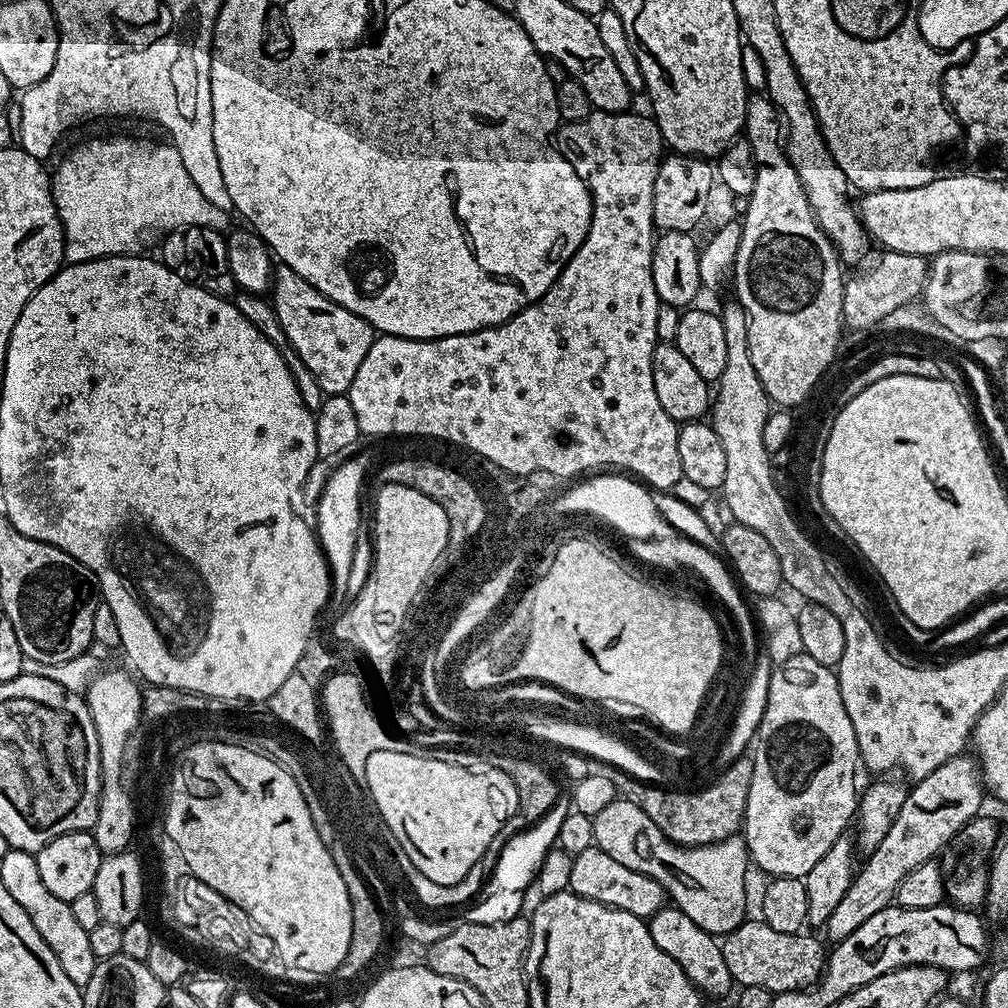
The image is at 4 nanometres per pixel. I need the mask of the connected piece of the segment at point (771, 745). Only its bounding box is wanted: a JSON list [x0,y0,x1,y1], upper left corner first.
[742,652,861,877]

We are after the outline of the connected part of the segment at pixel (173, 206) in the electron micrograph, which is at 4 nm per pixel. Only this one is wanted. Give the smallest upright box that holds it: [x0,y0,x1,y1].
[50,136,229,264]

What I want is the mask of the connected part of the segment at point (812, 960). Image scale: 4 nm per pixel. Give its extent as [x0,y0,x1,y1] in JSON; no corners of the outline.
[720,919,826,992]

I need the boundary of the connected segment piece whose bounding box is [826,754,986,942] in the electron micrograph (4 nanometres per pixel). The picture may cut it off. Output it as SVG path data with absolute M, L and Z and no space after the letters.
M961 754L942 762L938 770L926 774L926 778L915 781L909 787L906 802L894 826L886 833L886 838L878 842L878 850L867 853L864 865L859 865L853 875L852 884L842 894L842 902L834 906L826 925L826 933L832 942L839 942L854 934L866 918L874 918L878 910L889 907L896 899L896 891L906 878L926 861L939 857L939 852L967 829L968 823L981 815L980 803L986 797L984 781L980 774L979 763L971 755Z

